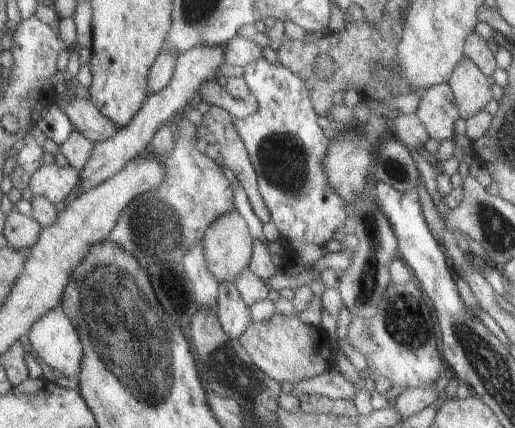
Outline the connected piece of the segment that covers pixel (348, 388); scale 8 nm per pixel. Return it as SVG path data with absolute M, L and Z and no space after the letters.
M333 367L325 373L297 382L290 393L299 398L302 395L322 395L333 399L352 401L355 392L354 384Z

